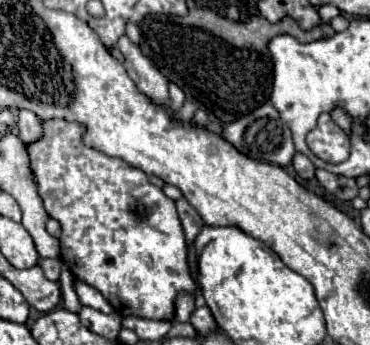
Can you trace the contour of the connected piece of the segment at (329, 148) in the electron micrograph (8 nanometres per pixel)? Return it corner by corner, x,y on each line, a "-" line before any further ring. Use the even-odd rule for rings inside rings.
322,114
318,118
318,130
314,130
312,136
306,138
306,144
320,160
332,164
340,164
342,160
346,160
350,150
350,140
346,132
336,126
330,114

